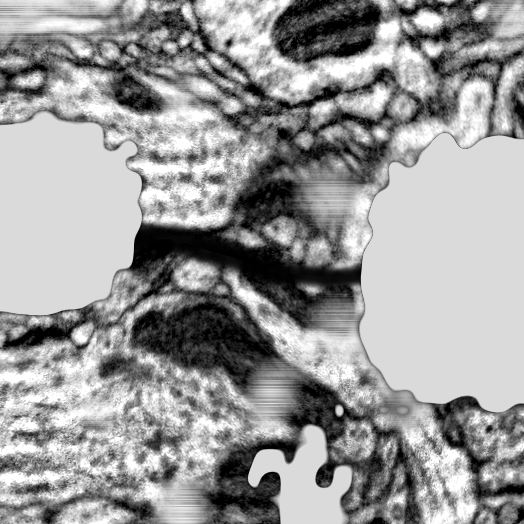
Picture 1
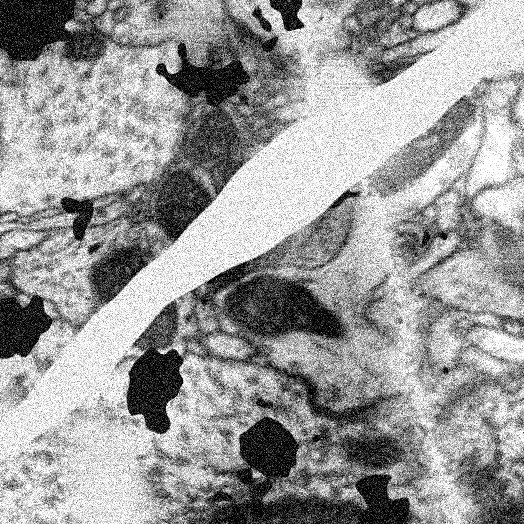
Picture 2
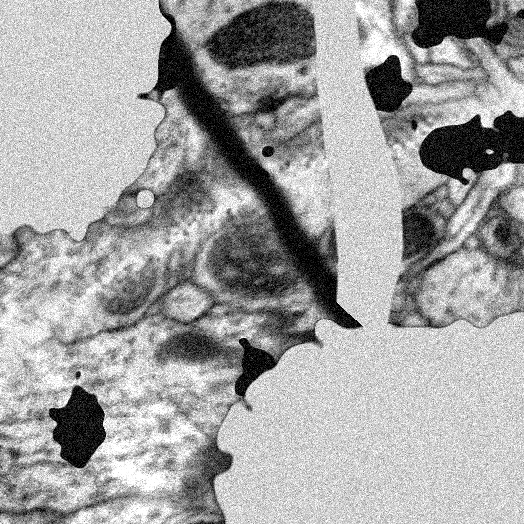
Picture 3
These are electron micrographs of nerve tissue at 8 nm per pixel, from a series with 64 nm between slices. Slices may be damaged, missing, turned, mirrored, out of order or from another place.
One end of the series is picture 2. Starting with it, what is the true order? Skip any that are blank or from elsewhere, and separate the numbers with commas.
2, 3, 1

